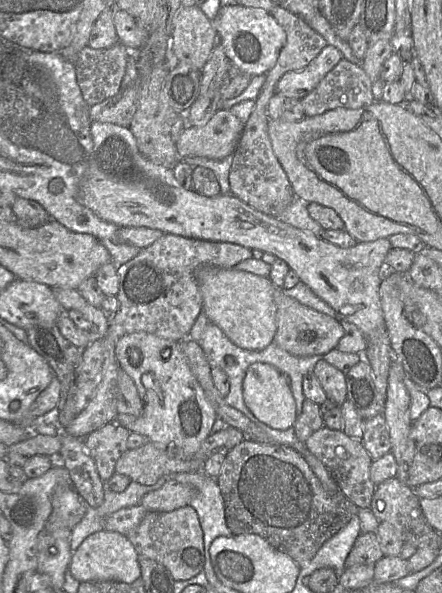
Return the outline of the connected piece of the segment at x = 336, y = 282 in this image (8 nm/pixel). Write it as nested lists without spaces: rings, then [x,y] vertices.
[[[93,122],[91,125],[91,137],[93,140],[93,150],[88,161],[86,173],[79,185],[77,197],[78,201],[84,207],[91,210],[99,218],[107,222],[113,223],[118,227],[148,227],[158,229],[164,232],[164,234],[174,234],[178,236],[208,241],[230,242],[242,245],[251,250],[259,249],[264,253],[273,254],[276,257],[284,260],[289,265],[290,269],[297,273],[301,282],[304,282],[319,298],[321,298],[323,301],[329,304],[338,313],[338,315],[340,316],[340,320],[347,321],[357,326],[358,329],[366,336],[366,338],[368,337],[371,331],[375,329],[384,329],[384,327],[386,328],[385,319],[383,316],[380,302],[380,286],[383,278],[385,277],[385,272],[387,270],[390,270],[385,265],[385,258],[389,251],[392,249],[392,245],[389,239],[381,238],[373,242],[358,242],[355,246],[350,248],[339,247],[337,245],[323,240],[322,238],[316,236],[313,233],[309,233],[304,230],[298,229],[292,226],[291,224],[285,223],[275,217],[259,212],[258,210],[241,201],[233,194],[220,194],[214,197],[207,197],[196,192],[194,189],[185,189],[175,178],[173,169],[157,165],[142,155],[138,148],[136,138],[129,127],[113,123]]]

